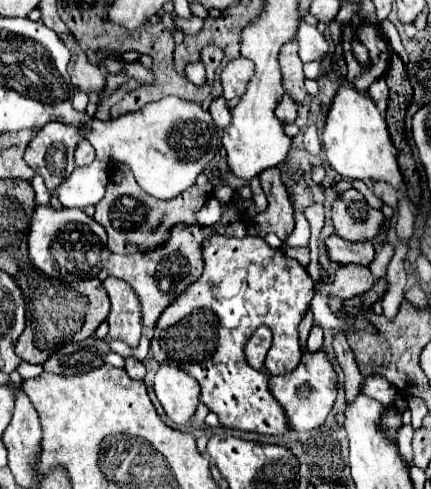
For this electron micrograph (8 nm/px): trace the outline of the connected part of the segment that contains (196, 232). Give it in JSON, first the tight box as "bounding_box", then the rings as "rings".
{"bounding_box":[108,226,218,330],"rings":[[[174,226],[170,232],[170,238],[166,244],[158,246],[156,250],[150,252],[138,252],[134,256],[120,256],[112,254],[108,262],[108,272],[110,276],[122,278],[128,282],[134,292],[140,298],[142,304],[142,320],[148,330],[152,330],[160,318],[160,314],[174,302],[176,296],[180,296],[192,282],[196,282],[202,274],[204,260],[202,260],[202,240],[206,240],[210,234],[216,234],[218,228],[208,226]]]}

